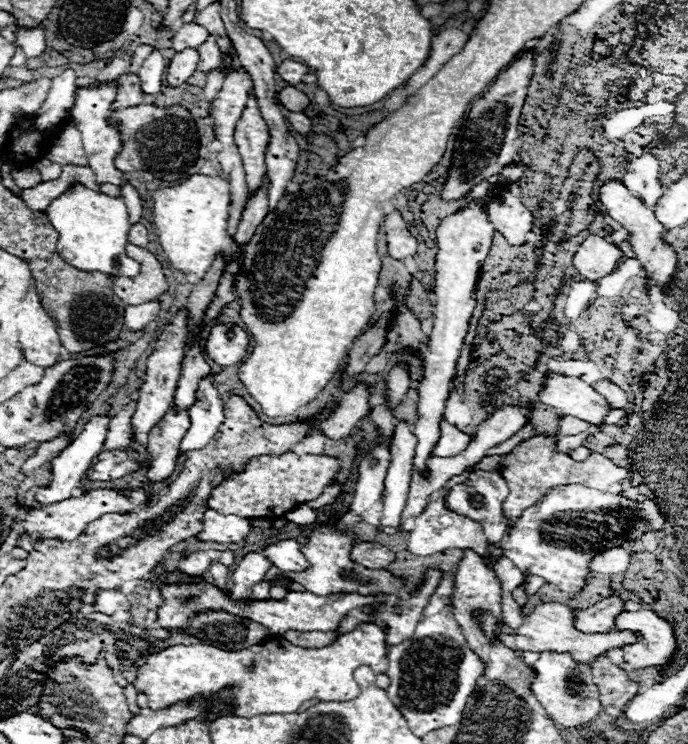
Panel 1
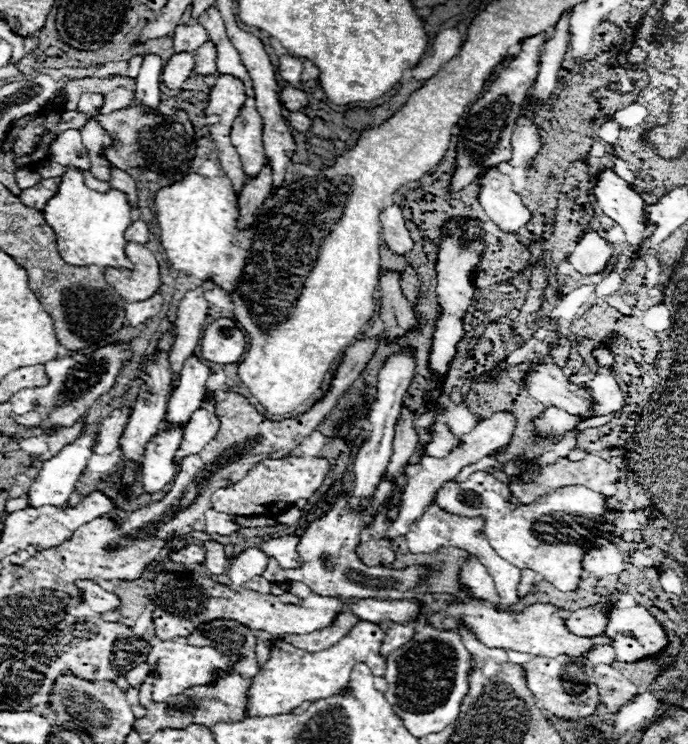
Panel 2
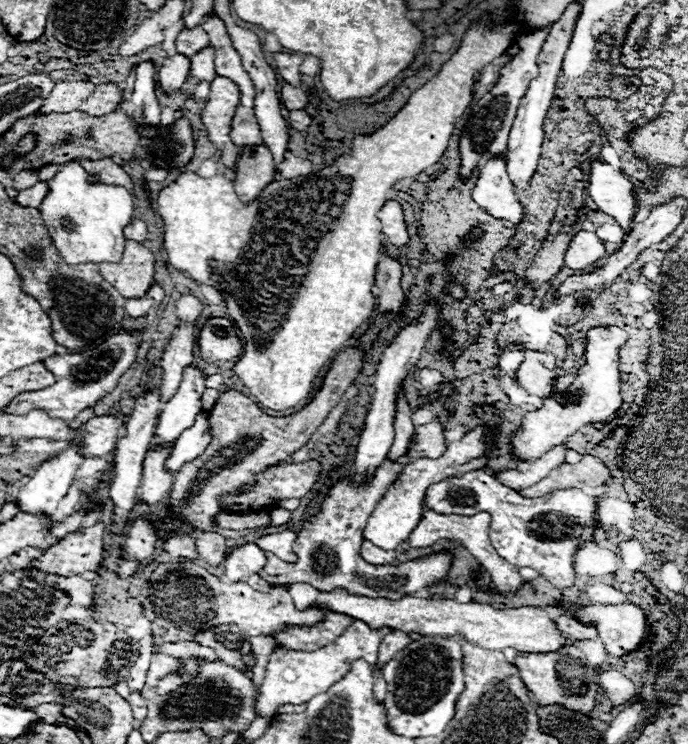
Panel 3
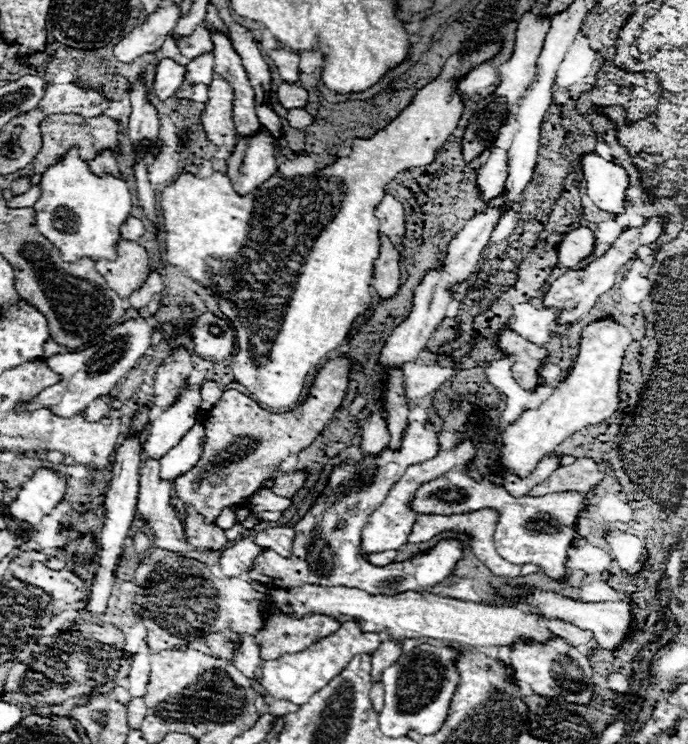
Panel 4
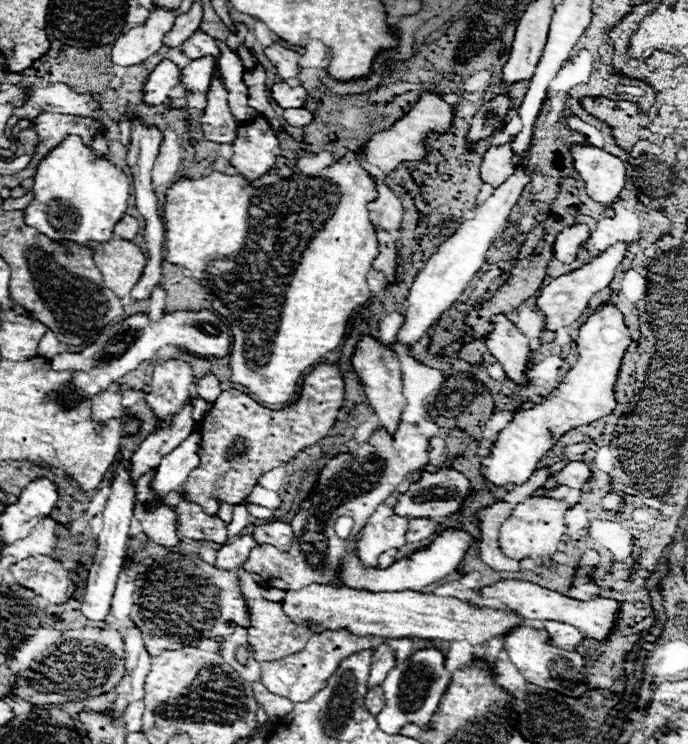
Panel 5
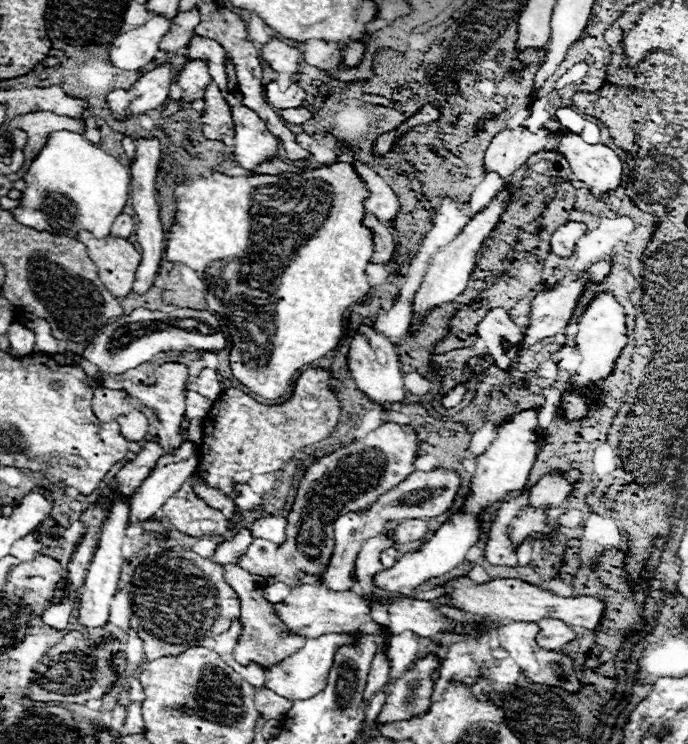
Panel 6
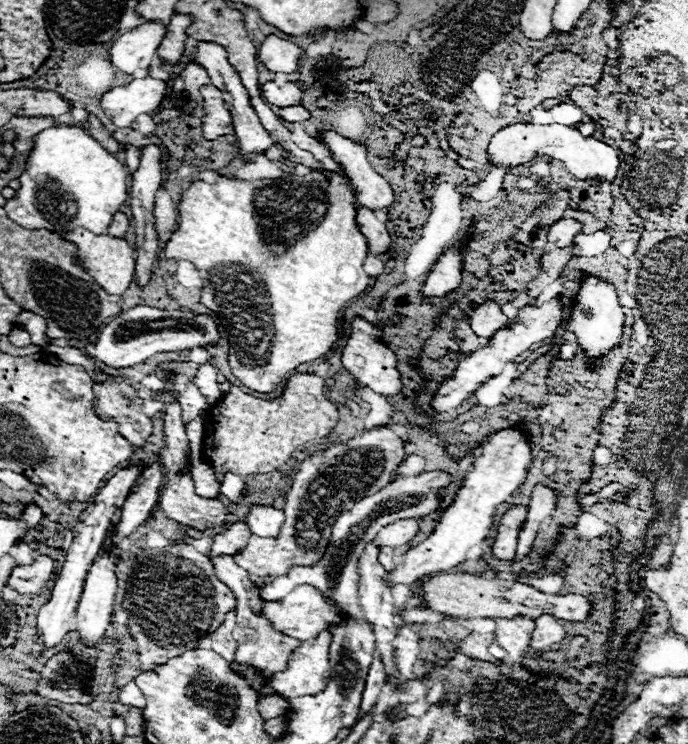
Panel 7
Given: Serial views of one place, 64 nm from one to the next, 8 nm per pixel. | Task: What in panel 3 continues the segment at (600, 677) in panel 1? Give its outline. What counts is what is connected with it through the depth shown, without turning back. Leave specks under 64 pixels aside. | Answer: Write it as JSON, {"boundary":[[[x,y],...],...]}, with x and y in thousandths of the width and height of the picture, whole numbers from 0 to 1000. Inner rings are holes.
{"boundary":[[[887,901],[887,903],[872,903],[872,919],[881,927],[884,938],[890,941],[892,949],[907,946],[910,941],[916,941],[924,933],[922,919],[901,903]]]}

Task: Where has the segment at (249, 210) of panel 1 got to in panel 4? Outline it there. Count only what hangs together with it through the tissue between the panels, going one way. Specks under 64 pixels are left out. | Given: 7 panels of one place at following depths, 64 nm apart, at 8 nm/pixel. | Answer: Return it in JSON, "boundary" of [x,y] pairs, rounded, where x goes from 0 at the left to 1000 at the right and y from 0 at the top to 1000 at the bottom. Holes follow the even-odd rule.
{"boundary":[[[378,172],[366,185],[346,185],[337,210],[331,212],[331,237],[346,261],[369,258],[381,245],[401,234],[398,185],[387,172]]]}

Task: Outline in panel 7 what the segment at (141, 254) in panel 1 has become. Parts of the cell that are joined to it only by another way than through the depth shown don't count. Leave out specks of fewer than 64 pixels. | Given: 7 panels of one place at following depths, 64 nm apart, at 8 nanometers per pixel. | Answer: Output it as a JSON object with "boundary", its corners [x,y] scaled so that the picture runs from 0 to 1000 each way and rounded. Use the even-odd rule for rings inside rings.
{"boundary":[[[110,306],[110,309],[93,312],[87,317],[113,333],[113,347],[116,347],[119,358],[125,360],[128,368],[134,368],[134,374],[157,395],[177,398],[186,390],[192,371],[195,371],[195,358],[198,358],[198,336],[192,336],[186,325],[180,325],[177,320],[163,320],[157,315],[134,315],[125,306]]]}

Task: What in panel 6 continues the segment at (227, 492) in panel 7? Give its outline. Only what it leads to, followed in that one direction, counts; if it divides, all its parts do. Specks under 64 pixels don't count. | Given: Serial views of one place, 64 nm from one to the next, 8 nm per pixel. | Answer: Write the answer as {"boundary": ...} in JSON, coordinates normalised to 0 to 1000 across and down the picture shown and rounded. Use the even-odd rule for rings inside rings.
{"boundary":[[[343,651],[343,653],[340,653],[340,661],[346,664],[346,667],[340,669],[340,677],[343,677],[346,683],[366,685],[366,683],[372,683],[372,680],[378,677],[378,667],[369,664],[369,661],[363,659],[363,653],[358,653],[358,651]]]}

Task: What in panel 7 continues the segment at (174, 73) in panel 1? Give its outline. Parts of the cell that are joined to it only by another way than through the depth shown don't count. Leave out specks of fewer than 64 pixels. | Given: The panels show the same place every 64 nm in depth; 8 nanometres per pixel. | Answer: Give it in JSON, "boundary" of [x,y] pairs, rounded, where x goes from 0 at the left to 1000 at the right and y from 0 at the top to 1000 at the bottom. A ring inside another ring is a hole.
{"boundary":[[[195,105],[183,116],[163,118],[148,129],[148,148],[172,172],[186,172],[203,153],[215,153],[230,145],[241,126],[241,110],[212,105]]]}

